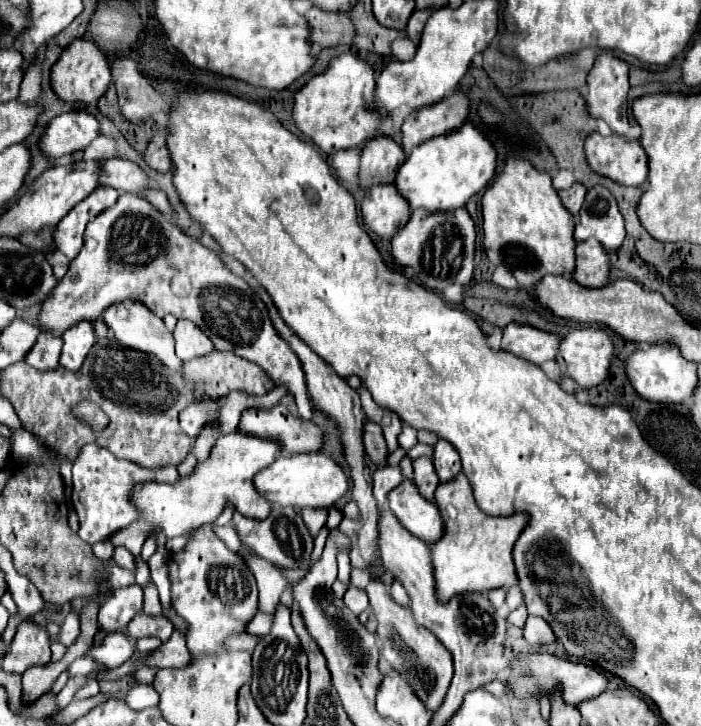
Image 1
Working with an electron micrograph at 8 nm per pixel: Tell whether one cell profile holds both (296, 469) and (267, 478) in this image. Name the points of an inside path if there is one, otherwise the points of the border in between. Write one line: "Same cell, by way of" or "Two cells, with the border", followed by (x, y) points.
Same cell, by way of (269, 484)

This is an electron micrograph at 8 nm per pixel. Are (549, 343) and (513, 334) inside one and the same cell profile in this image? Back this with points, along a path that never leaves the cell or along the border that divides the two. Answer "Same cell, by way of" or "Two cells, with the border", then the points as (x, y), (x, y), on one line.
Same cell, by way of (542, 338), (516, 333)

